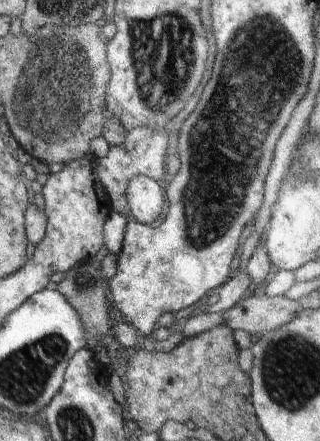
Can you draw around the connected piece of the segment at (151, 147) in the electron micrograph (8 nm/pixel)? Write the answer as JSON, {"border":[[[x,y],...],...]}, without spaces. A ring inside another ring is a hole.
{"border":[[[138,127],[132,131],[126,132],[126,137],[120,145],[109,145],[109,153],[106,157],[95,159],[95,171],[98,173],[100,185],[106,191],[106,195],[110,198],[113,210],[127,218],[130,218],[130,207],[126,201],[126,189],[128,183],[134,175],[145,175],[146,177],[160,181],[164,179],[166,174],[166,156],[170,149],[168,148],[168,135],[166,130],[158,131],[158,129],[146,129],[146,127]]]}

